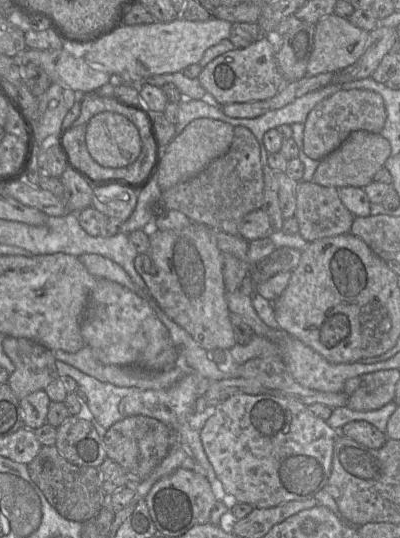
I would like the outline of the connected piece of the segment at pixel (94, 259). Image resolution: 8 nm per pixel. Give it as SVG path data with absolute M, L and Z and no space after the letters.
M97 254L81 255L79 260L94 277L114 281L141 297L141 288L132 281L128 273L117 263Z

